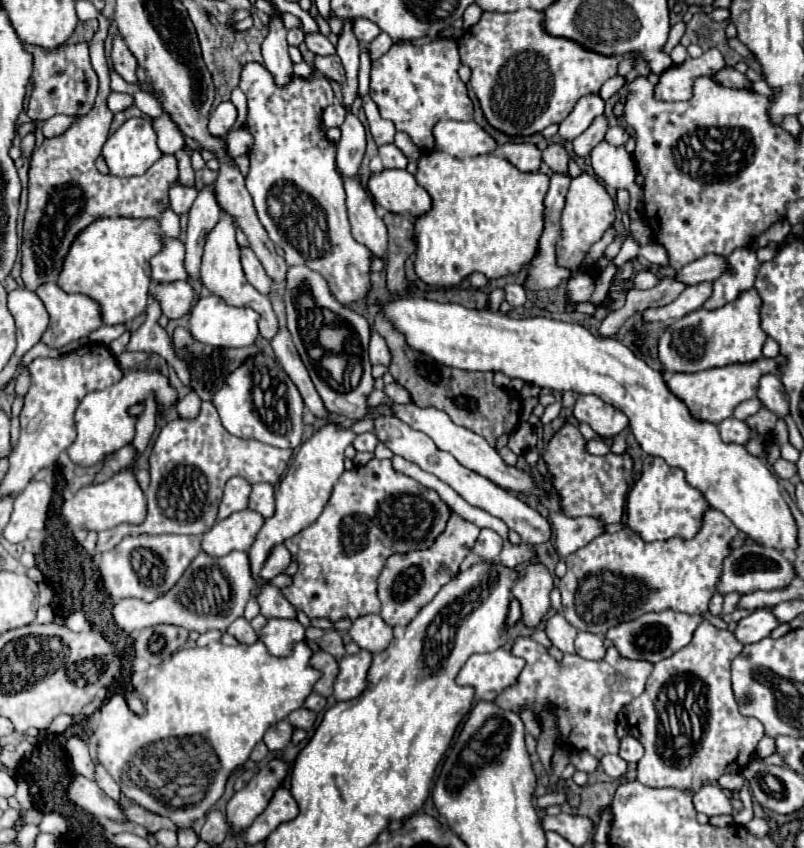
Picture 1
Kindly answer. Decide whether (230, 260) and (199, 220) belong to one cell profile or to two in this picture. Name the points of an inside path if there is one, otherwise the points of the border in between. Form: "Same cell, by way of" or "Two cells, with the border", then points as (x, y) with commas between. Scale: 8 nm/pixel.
Two cells, with the border (199, 279), (206, 236), (214, 228), (215, 223), (218, 223), (222, 212)

